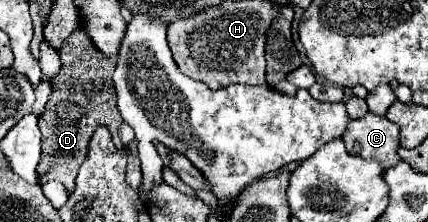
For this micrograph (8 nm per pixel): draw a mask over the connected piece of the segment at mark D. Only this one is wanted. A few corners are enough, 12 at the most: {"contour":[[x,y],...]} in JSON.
{"contour":[[77,27],[39,117],[39,183],[71,193],[89,137],[121,149],[117,57]]}

